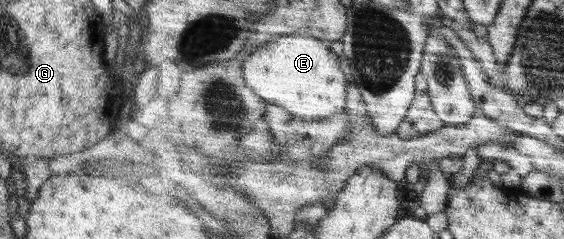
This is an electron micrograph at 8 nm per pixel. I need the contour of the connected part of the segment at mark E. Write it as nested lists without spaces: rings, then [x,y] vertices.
[[[304,33],[274,39],[268,45],[260,47],[260,51],[256,51],[256,55],[252,55],[252,59],[244,65],[246,65],[246,75],[248,75],[246,79],[248,79],[247,82],[251,89],[254,89],[264,99],[288,109],[290,113],[294,113],[304,121],[328,119],[328,117],[340,115],[348,107],[348,85],[350,82],[340,65],[340,56],[331,51],[328,43],[314,35]]]

